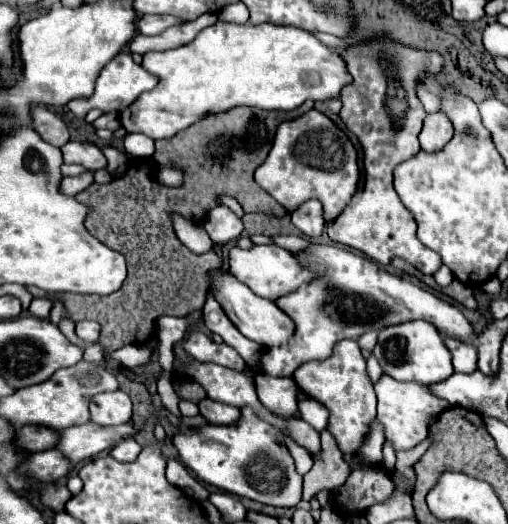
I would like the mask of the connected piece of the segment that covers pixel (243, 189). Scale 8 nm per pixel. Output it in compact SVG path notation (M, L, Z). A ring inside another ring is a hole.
M306 101L290 113L262 111L262 127L260 109L234 107L222 113L212 113L170 139L158 139L156 153L144 163L132 160L122 176L114 177L106 185L92 183L86 191L76 195L78 201L90 207L86 229L100 243L122 253L128 263L128 277L124 285L106 297L78 293L56 295L56 299L64 301L68 317L74 323L80 319L92 319L102 325L100 343L104 347L108 367L122 369L122 363L110 359L110 353L124 345L144 345L154 335L156 321L162 315L188 315L194 309L202 309L206 303L208 277L204 275L210 269L220 267L220 261L212 261L214 253L210 251L210 255L198 255L196 269L196 255L178 241L172 227L172 215L182 215L190 221L204 221L206 213L218 205L218 197L222 195L238 199L246 213L264 213L278 219L288 213L278 201L274 201L274 197L266 195L264 189L256 185L252 171L266 159L276 127L286 119L304 115L312 109L312 105L312 101ZM158 167L174 167L182 171L182 185L176 189L160 185L154 179L154 169Z

